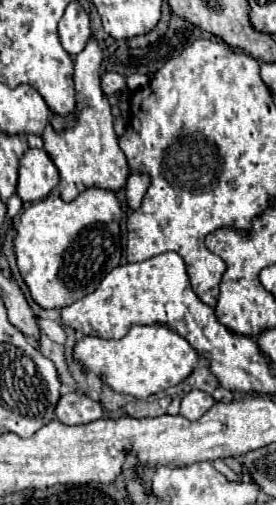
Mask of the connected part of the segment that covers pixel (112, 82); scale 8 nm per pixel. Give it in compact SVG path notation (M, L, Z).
M106 73L106 75L102 77L100 85L102 85L104 95L116 95L118 91L126 89L126 79L124 79L122 75L118 75L118 73Z

